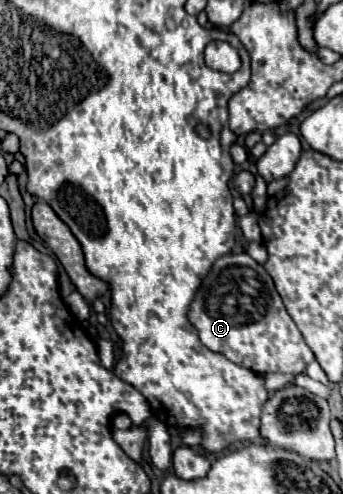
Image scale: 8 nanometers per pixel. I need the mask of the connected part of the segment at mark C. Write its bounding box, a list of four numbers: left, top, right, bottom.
[188,252,314,374]

